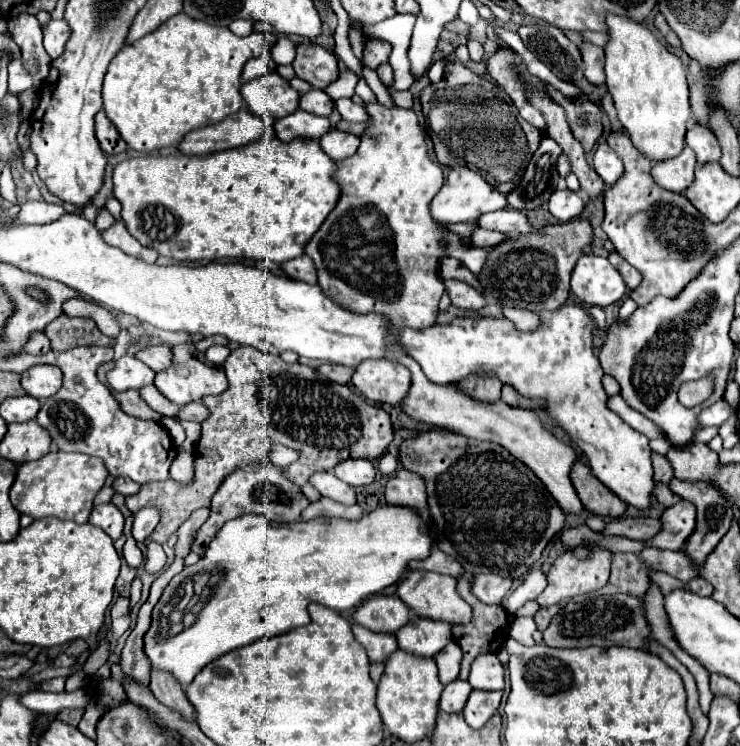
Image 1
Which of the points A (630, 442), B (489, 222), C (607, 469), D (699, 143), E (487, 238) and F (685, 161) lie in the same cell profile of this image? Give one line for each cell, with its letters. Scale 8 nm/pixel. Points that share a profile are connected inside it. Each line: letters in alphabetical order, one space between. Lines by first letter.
A C
B
D
E
F

